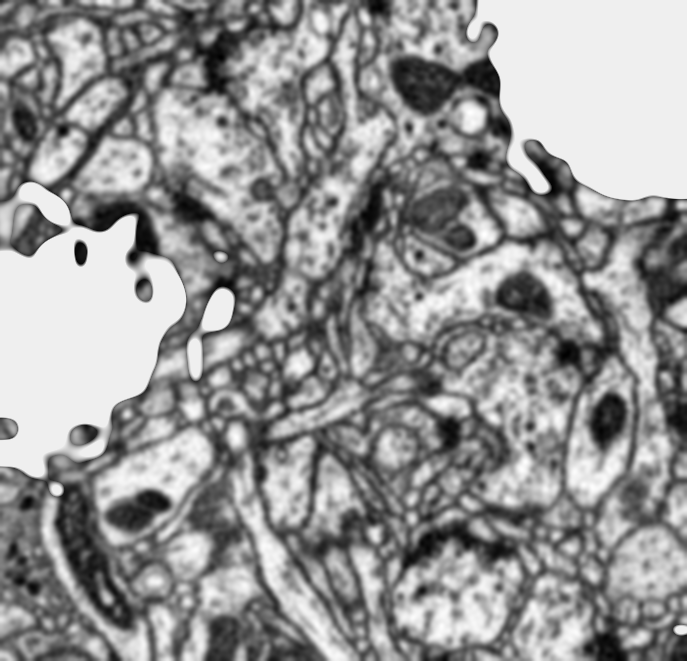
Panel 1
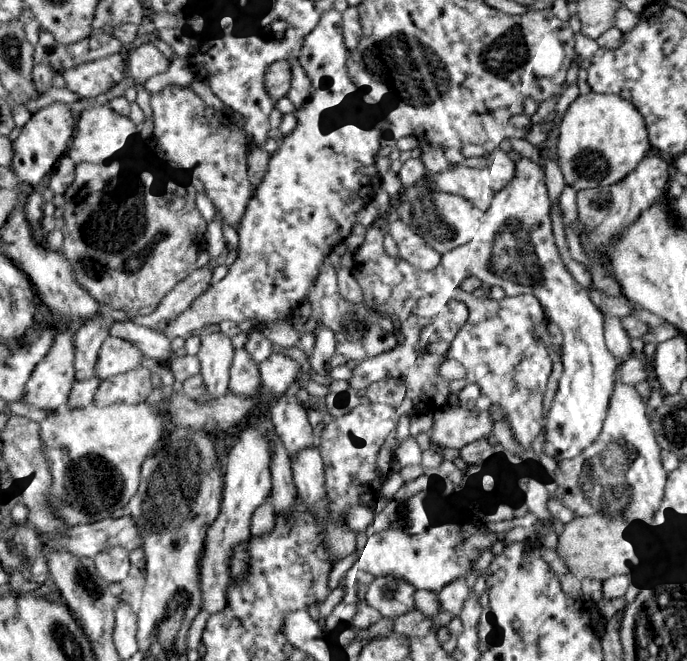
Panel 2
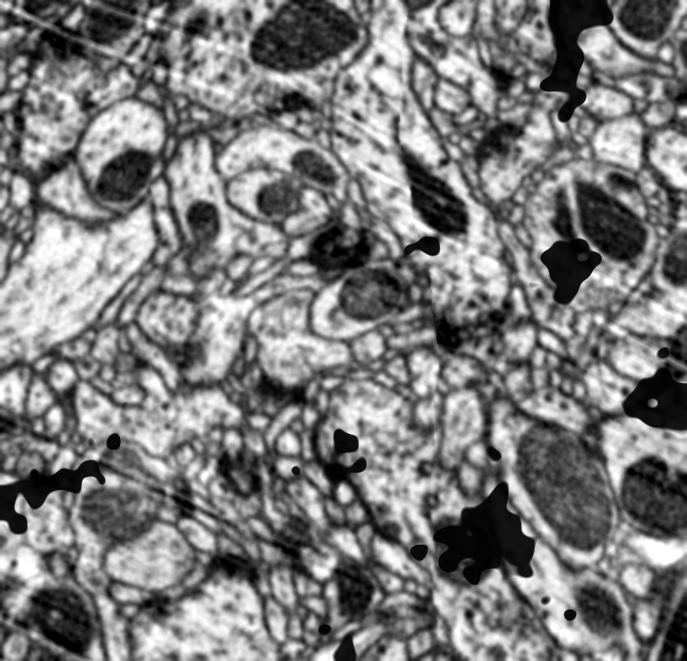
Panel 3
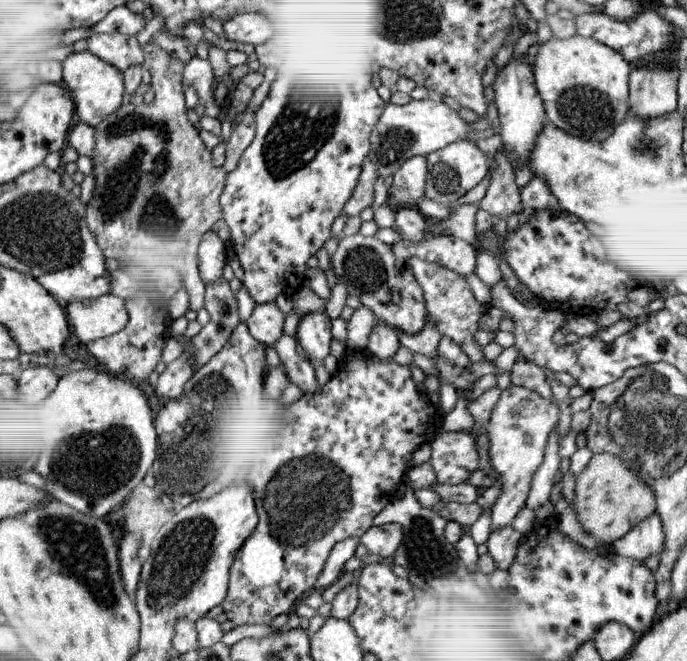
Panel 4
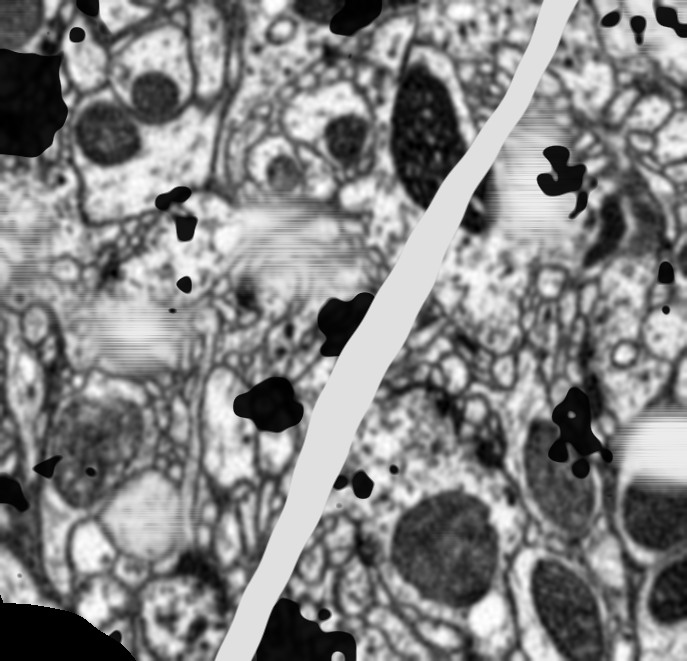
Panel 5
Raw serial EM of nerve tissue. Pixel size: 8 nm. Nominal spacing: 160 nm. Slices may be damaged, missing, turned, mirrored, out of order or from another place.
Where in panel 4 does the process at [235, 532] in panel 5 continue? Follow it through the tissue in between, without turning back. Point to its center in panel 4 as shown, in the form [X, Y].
[505, 543]

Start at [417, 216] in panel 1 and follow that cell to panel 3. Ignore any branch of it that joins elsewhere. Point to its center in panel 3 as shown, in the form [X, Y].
[266, 195]

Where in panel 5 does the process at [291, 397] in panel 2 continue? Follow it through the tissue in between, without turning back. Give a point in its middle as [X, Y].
[457, 378]

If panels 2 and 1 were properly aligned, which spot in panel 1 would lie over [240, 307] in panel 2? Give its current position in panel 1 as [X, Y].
[265, 341]

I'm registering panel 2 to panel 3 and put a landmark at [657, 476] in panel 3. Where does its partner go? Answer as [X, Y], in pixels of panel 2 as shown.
[81, 470]

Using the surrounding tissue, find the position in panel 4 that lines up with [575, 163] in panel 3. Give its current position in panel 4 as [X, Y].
[150, 107]

